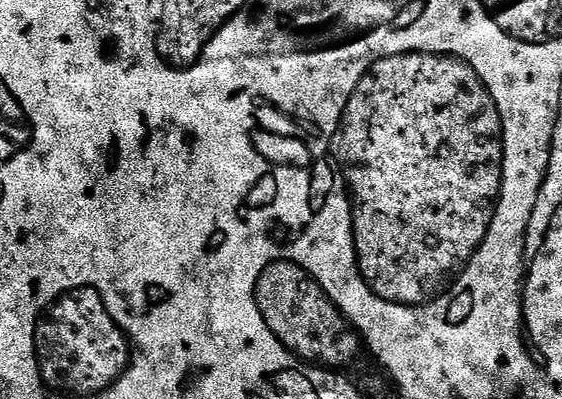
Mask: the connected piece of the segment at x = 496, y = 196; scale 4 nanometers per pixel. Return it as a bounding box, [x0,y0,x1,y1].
[324,48,508,312]

